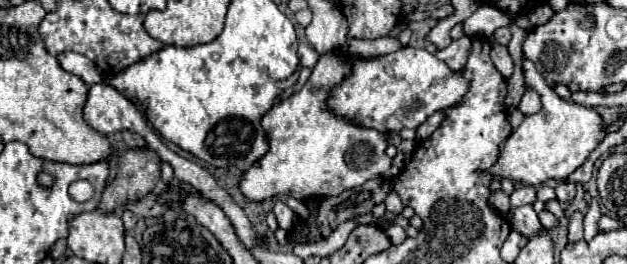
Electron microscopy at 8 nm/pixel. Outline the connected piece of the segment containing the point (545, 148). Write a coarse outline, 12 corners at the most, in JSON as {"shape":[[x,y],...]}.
{"shape":[[531,61],[543,109],[513,129],[495,179],[563,181],[605,137],[591,107],[561,99]]}

